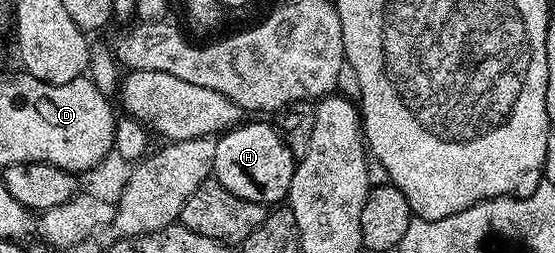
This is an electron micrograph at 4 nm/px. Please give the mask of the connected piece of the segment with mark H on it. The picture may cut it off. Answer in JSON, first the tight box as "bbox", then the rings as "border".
{"bbox":[211,121,297,207],"border":[[[251,121],[248,125],[240,123],[227,130],[217,140],[217,155],[211,168],[214,180],[229,187],[233,195],[241,195],[241,199],[275,207],[286,198],[293,183],[297,158],[284,143],[282,132],[274,124],[271,125],[266,125],[263,121]]]}

